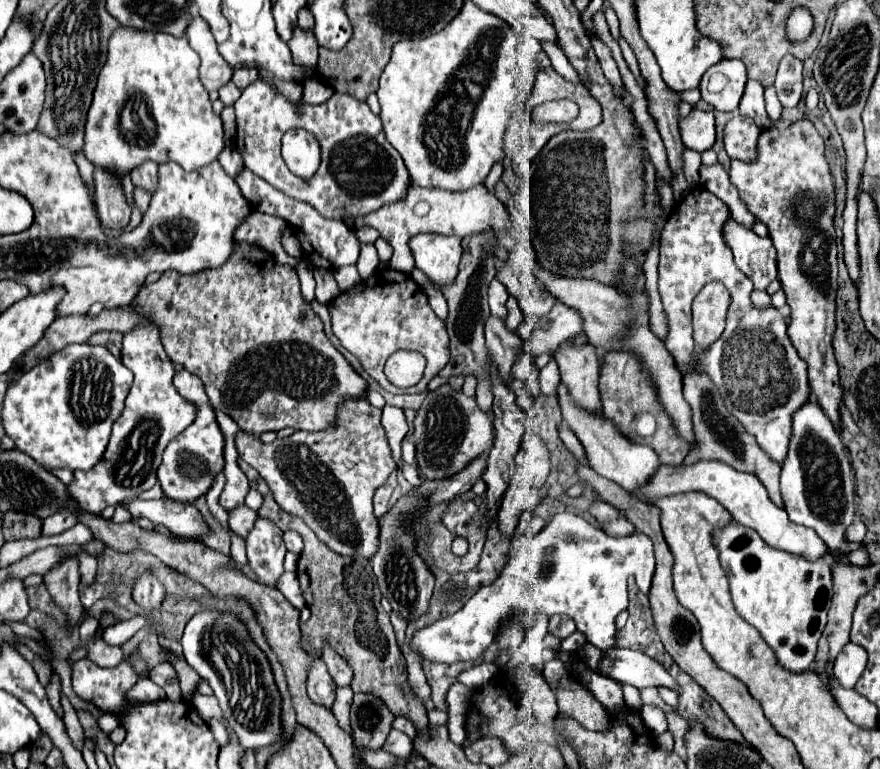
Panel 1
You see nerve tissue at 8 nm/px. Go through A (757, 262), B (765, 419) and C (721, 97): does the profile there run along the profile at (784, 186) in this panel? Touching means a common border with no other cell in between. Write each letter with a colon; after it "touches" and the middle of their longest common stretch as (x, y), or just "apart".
A: touches (775, 255)
B: touches (800, 357)
C: apart

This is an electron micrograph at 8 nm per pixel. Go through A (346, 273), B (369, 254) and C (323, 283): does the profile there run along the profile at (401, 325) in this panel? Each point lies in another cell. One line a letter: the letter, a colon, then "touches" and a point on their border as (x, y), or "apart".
A: touches (352, 286)
B: touches (370, 276)
C: touches (334, 298)

